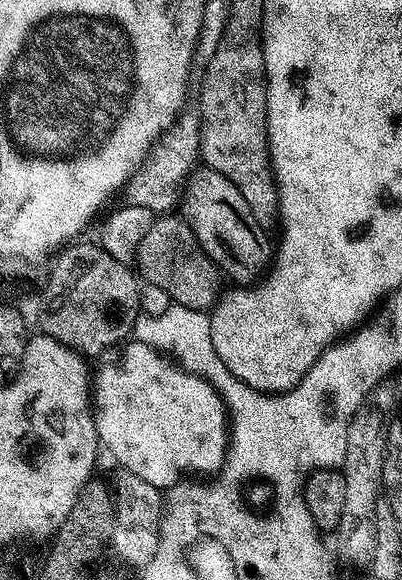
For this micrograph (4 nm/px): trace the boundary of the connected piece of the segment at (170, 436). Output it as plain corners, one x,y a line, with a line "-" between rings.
135,340
125,341
119,348
99,355
98,362
100,367
97,370
95,367
94,377
90,382
90,402
94,407
96,436
99,445
103,449
105,446
112,453
119,469
134,472
134,476
142,476
146,484
171,488
183,479
180,477
184,470
194,466
216,468
223,463
226,441
230,436
226,411
220,394
205,378
180,369
161,351

